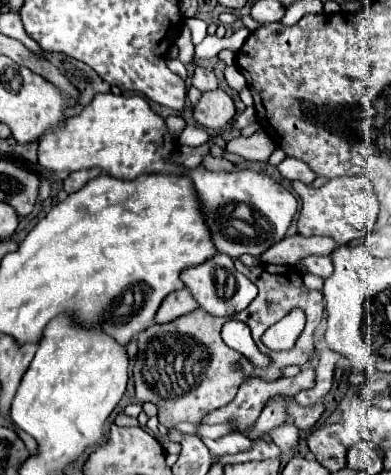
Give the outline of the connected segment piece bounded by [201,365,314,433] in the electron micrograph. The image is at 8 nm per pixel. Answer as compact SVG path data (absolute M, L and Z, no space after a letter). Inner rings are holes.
M304 367L296 377L280 377L278 381L262 381L260 377L248 377L242 387L238 389L238 395L230 405L207 414L201 424L220 424L224 421L236 421L240 433L244 433L250 425L256 423L256 419L262 413L262 405L274 397L274 395L296 395L302 389L308 389L314 385L314 369Z

